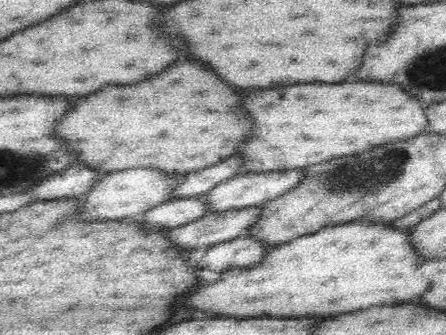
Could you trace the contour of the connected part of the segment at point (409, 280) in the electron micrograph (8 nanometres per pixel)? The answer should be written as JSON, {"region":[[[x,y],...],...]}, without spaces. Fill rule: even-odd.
{"region":[[[354,221],[352,223],[326,227],[319,233],[298,237],[289,242],[280,244],[268,251],[267,257],[254,267],[246,267],[246,269],[230,269],[226,273],[222,273],[222,279],[218,283],[212,285],[202,285],[196,289],[196,293],[192,293],[188,297],[188,307],[196,307],[200,311],[214,311],[218,315],[230,315],[230,317],[252,317],[252,315],[274,315],[274,317],[304,317],[304,315],[314,315],[314,317],[328,317],[328,315],[338,315],[338,313],[354,313],[360,309],[368,309],[374,305],[382,305],[382,299],[386,299],[386,303],[402,303],[402,301],[410,302],[410,299],[416,301],[418,295],[424,295],[429,290],[430,283],[426,282],[426,274],[423,268],[426,263],[421,259],[421,255],[416,252],[410,233],[408,230],[400,230],[393,225],[386,223],[371,223],[370,221]]]}

